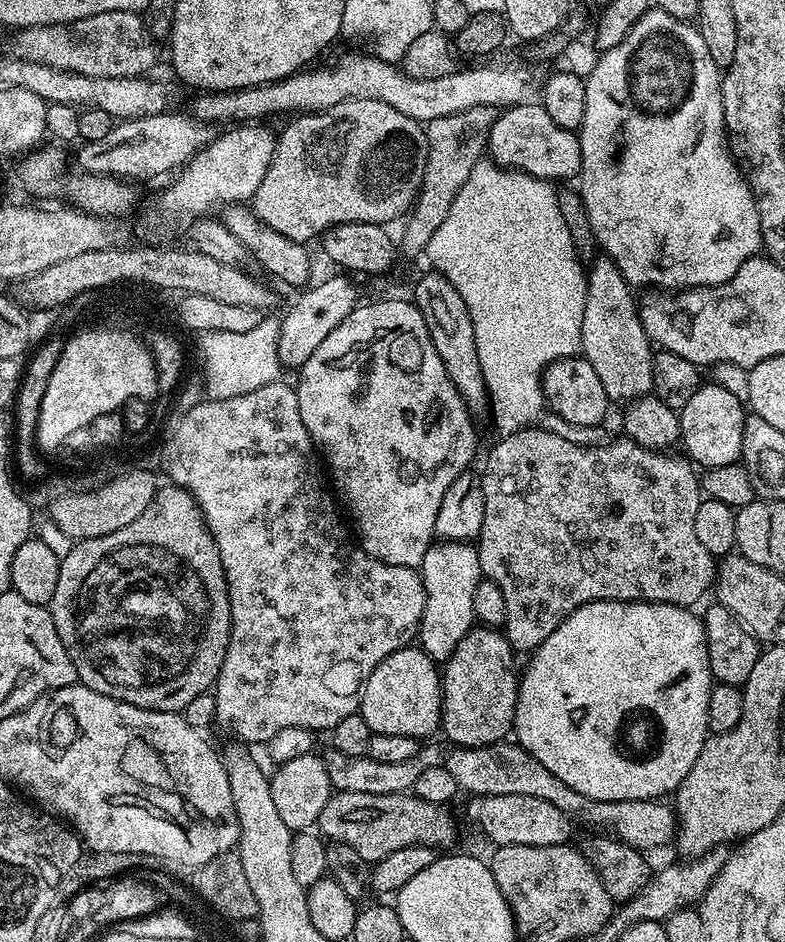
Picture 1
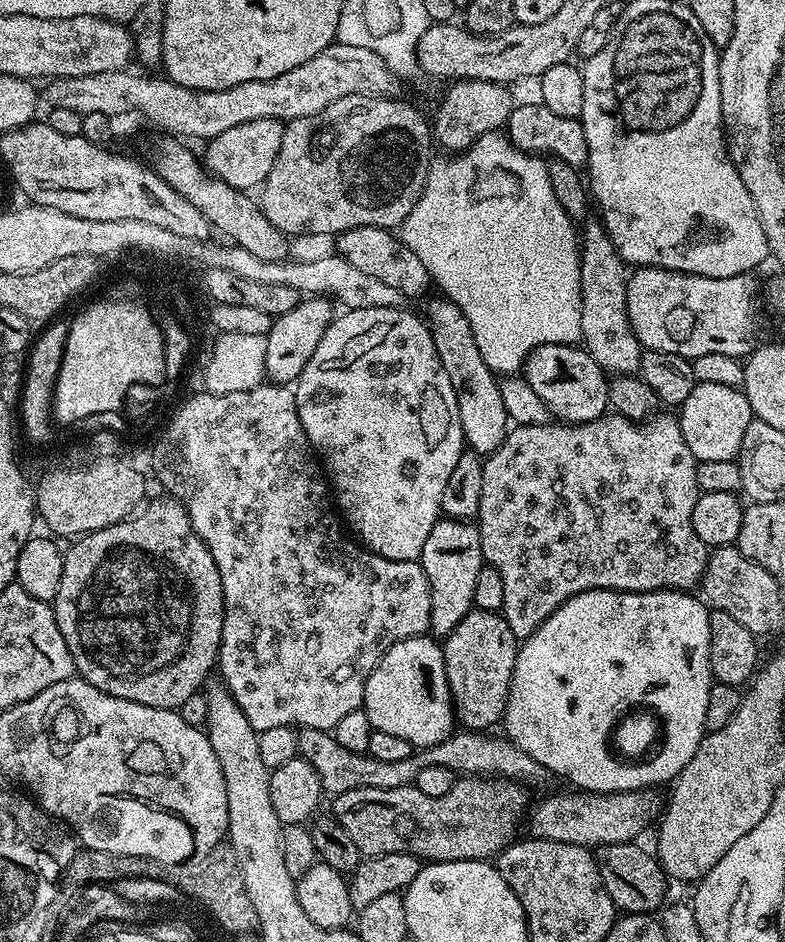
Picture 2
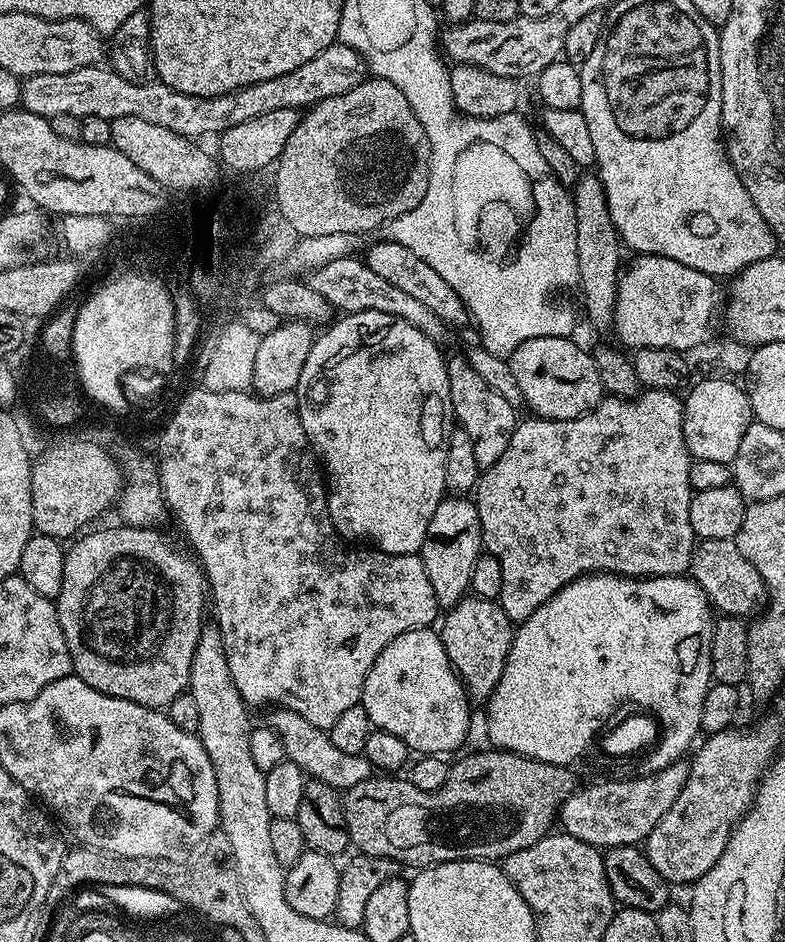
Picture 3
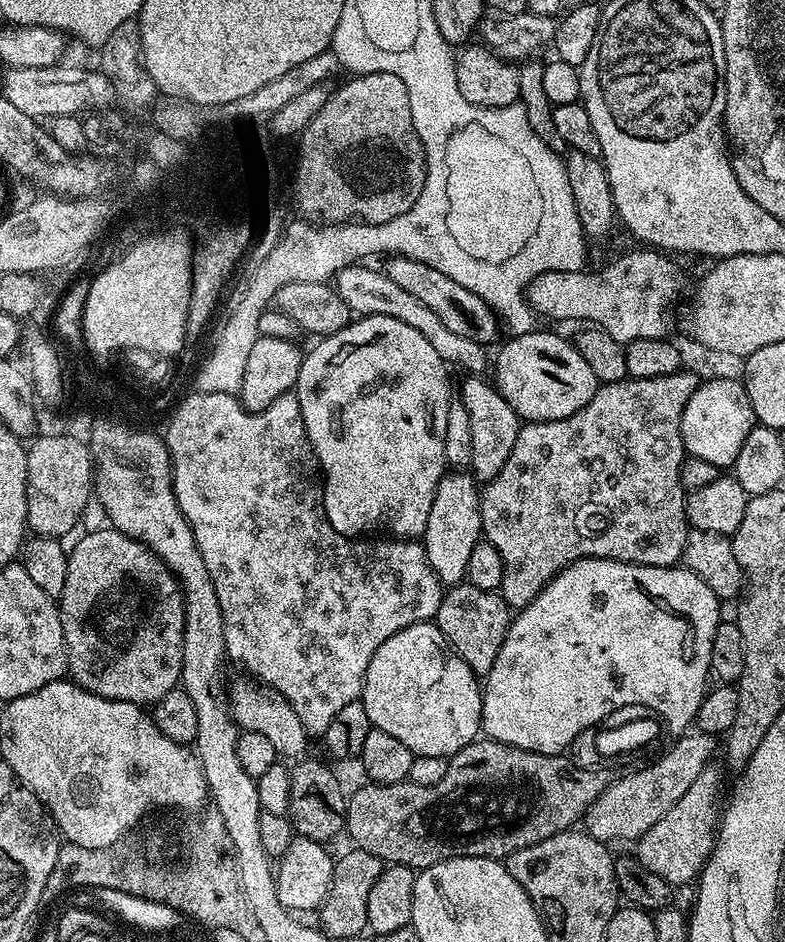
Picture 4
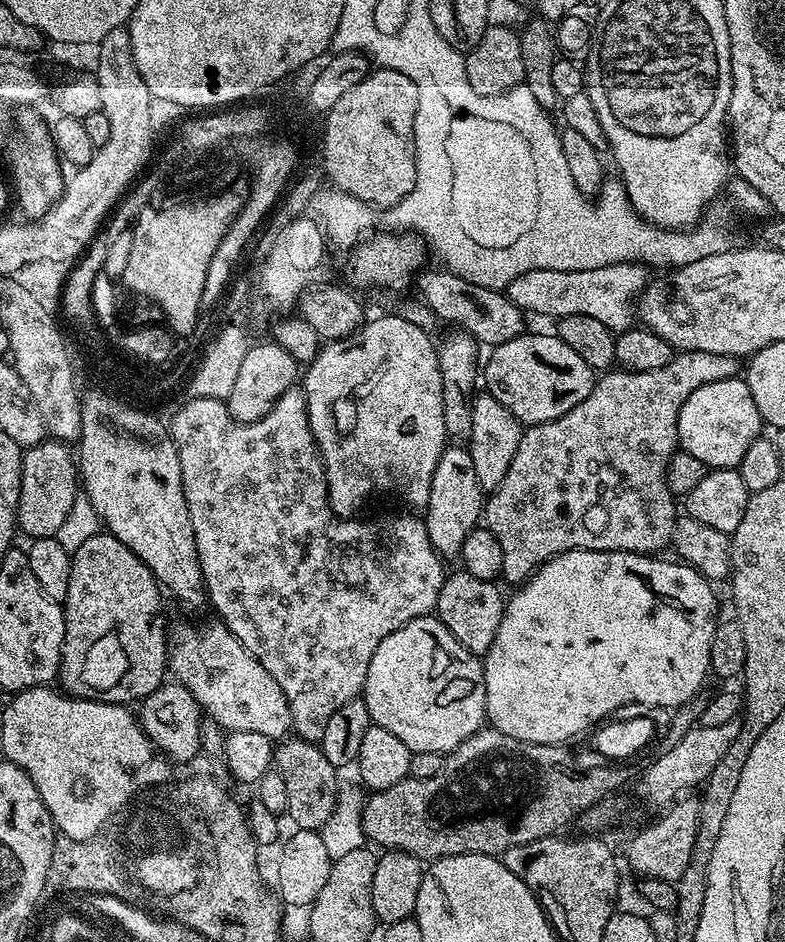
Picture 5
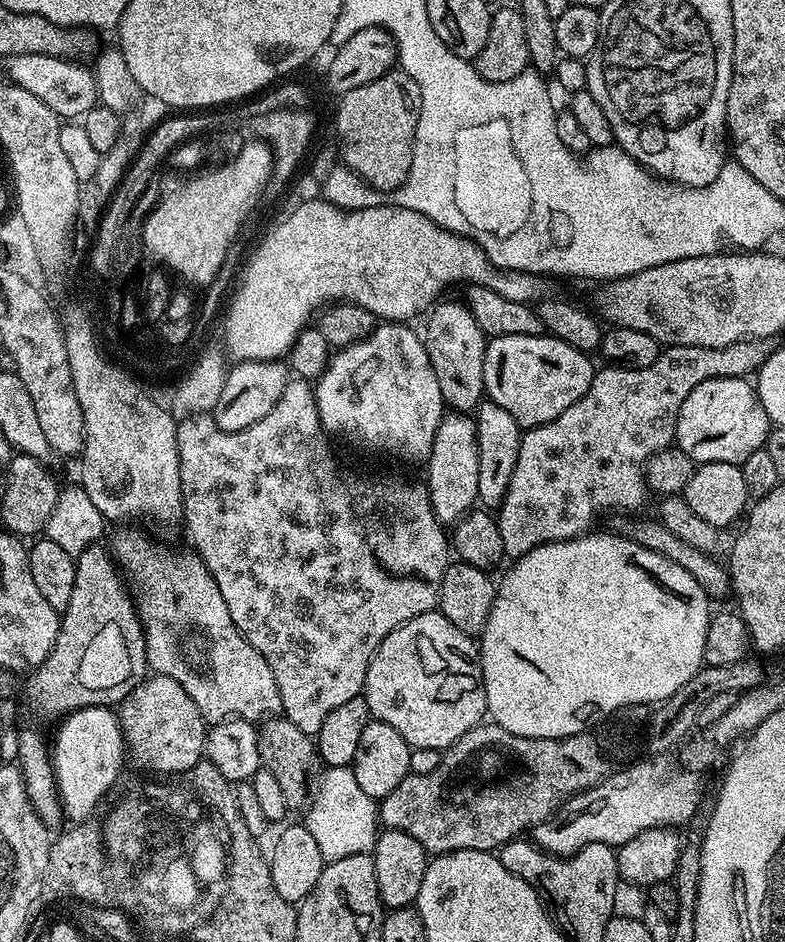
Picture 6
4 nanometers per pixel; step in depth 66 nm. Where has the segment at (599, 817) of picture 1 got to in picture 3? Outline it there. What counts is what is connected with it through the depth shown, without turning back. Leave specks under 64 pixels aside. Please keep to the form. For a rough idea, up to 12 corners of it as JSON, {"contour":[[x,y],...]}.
{"contour":[[302,714],[266,720],[305,777],[347,790],[373,775],[364,755],[338,750]]}

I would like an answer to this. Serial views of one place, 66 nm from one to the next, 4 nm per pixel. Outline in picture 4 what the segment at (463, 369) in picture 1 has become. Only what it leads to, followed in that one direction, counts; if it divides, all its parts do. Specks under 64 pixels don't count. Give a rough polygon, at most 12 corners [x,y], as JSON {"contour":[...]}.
{"contour":[[464,378],[470,471],[496,477],[522,421],[487,379]]}

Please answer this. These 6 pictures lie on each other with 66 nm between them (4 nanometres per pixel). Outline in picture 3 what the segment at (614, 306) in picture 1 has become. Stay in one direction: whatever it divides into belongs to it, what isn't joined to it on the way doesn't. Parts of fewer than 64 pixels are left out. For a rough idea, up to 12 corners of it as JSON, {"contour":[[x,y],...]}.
{"contour":[[600,177],[570,188],[578,292],[612,324],[622,245]]}

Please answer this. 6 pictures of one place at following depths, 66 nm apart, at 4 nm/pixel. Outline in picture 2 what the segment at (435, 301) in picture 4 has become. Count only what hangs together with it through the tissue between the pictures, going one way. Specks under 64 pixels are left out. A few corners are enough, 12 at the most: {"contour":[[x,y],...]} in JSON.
{"contour":[[358,226],[335,237],[335,255],[405,298],[432,275],[395,231]]}

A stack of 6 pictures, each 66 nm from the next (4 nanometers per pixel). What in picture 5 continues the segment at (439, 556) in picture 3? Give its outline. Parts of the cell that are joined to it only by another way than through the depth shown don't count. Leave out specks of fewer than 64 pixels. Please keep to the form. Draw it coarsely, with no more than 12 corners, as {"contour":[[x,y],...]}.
{"contour":[[445,447],[422,516],[439,556],[459,557],[485,489],[467,447]]}

